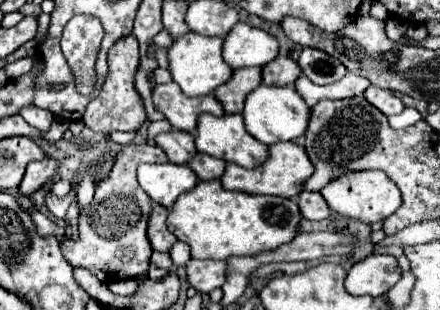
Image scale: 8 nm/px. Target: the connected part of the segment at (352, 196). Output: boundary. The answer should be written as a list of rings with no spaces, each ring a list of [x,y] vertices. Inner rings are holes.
[[[360,170],[360,172],[350,172],[346,176],[336,178],[334,182],[326,184],[322,190],[322,196],[326,198],[328,206],[348,218],[356,218],[366,224],[374,224],[378,220],[386,220],[390,214],[396,212],[396,208],[402,204],[400,190],[398,186],[388,178],[386,172],[382,170]]]

